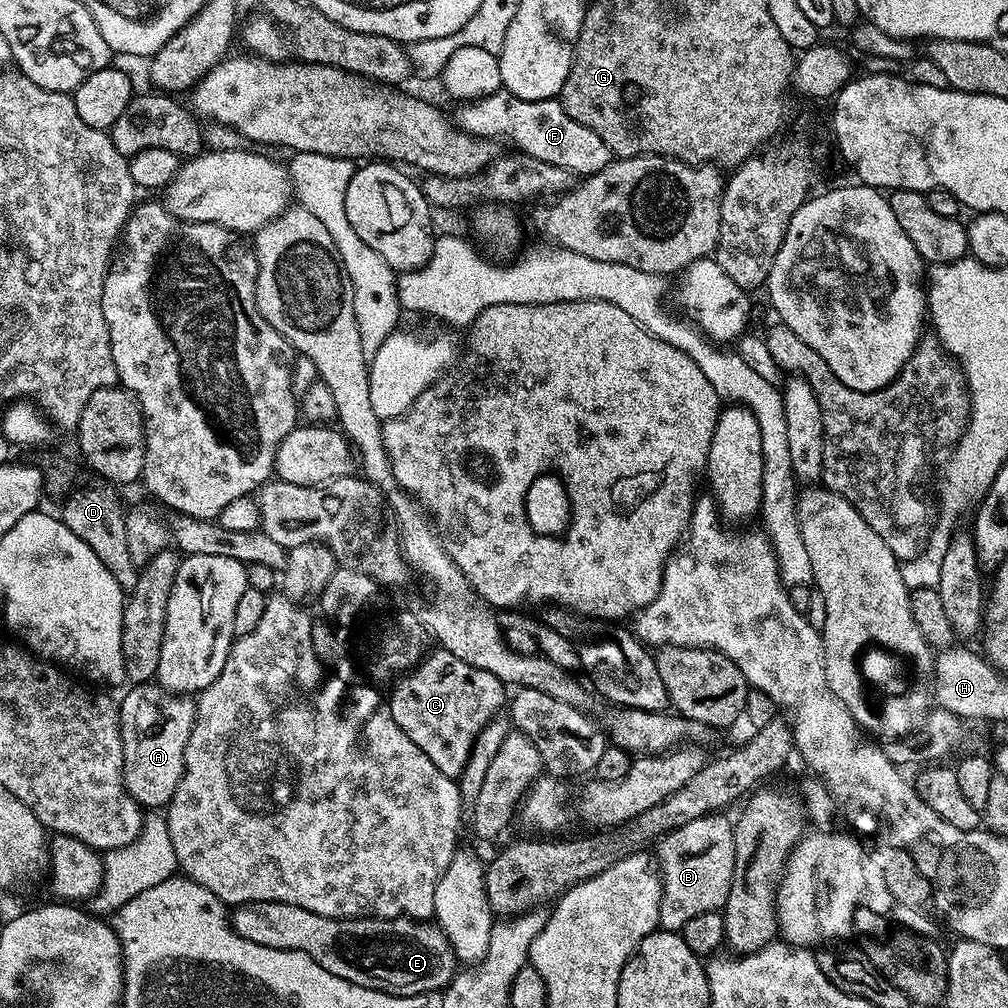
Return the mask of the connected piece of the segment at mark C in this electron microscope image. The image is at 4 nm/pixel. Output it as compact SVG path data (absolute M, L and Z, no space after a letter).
M443 650L429 651L411 672L395 681L394 687L390 695L394 722L442 774L453 778L462 774L482 726L506 704L506 685L501 680Z

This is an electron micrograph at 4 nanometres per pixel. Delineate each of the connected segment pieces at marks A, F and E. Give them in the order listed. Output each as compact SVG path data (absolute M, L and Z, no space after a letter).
M155 683L138 684L129 687L124 701L119 701L120 737L122 738L122 766L124 767L124 788L133 796L141 809L163 809L174 798L174 790L184 773L186 744L190 742L192 727L196 721L196 700L184 694L165 692Z
M501 90L481 100L461 103L457 108L460 109L454 115L454 123L463 132L487 140L509 140L517 153L550 162L550 166L562 166L562 170L570 170L577 178L592 176L614 159L606 142L594 130L582 126L582 122L574 122L556 98L527 100Z
M250 902L237 904L230 912L230 925L246 942L266 946L274 950L294 950L310 957L322 970L330 970L334 978L354 982L363 988L381 990L391 996L424 996L428 992L439 993L448 987L458 971L458 961L448 939L439 926L432 922L417 922L411 918L378 920L371 916L359 918L330 918L302 910L302 906L290 906L280 902Z

